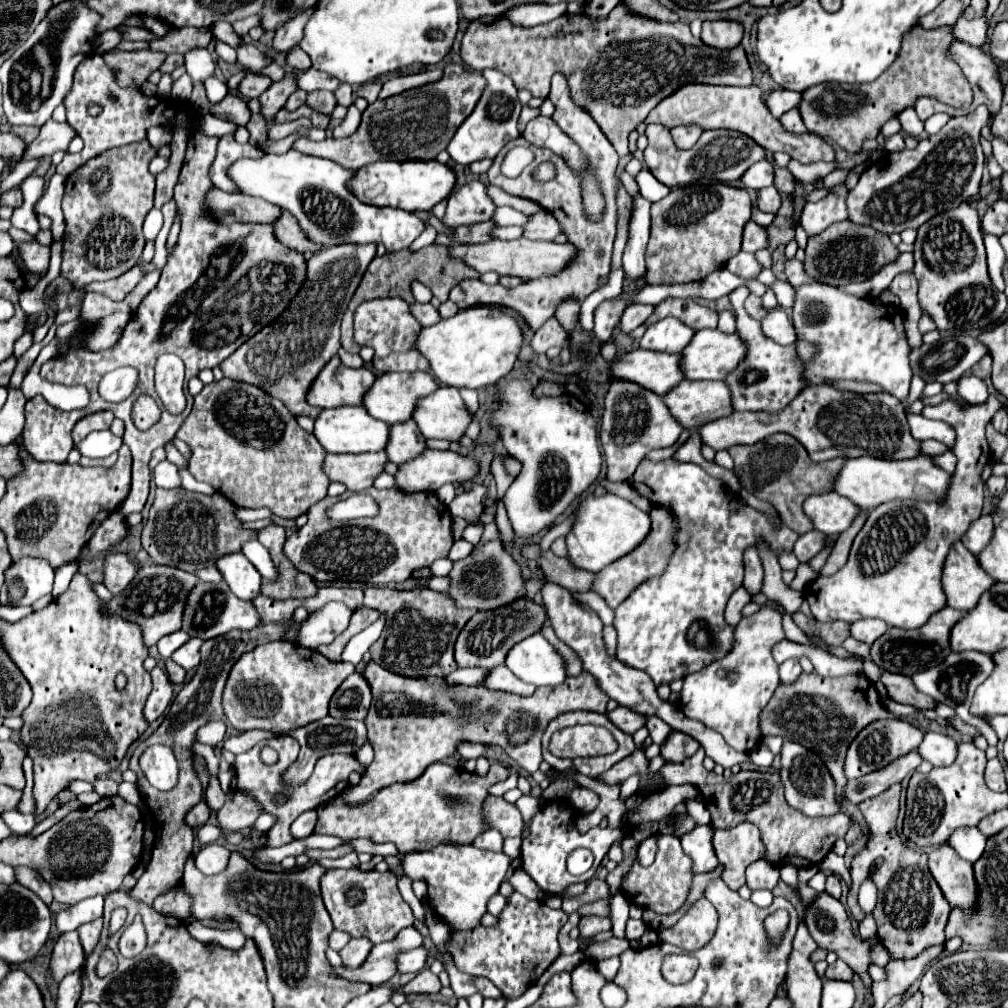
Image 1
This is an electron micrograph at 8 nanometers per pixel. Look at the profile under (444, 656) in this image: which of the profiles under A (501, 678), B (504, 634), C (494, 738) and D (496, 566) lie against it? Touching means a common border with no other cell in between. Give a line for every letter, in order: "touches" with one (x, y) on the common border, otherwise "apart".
A: apart
B: touches (457, 638)
C: touches (406, 675)
D: touches (458, 605)

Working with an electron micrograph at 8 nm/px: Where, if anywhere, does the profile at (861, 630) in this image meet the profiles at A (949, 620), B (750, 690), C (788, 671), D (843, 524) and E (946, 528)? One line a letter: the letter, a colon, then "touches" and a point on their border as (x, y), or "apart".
A: touches (879, 636)
B: apart
C: apart
D: apart
E: touches (872, 617)

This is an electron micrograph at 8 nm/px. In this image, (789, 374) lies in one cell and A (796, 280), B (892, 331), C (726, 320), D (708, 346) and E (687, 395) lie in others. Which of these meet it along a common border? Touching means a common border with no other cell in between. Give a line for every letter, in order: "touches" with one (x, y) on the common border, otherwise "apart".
A: apart
B: touches (804, 374)
C: touches (735, 318)
D: touches (743, 358)
E: touches (730, 394)

